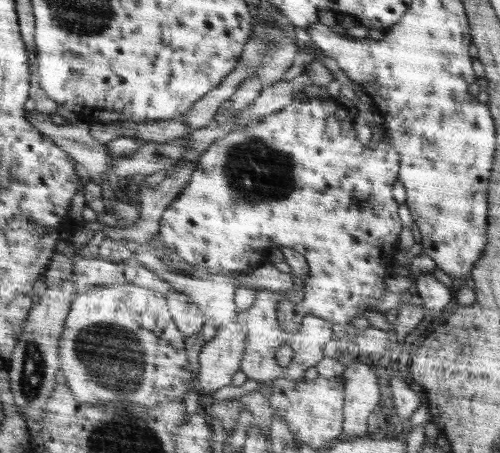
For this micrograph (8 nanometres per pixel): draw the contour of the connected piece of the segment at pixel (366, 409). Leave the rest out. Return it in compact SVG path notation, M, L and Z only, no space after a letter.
M356 359L346 366L341 375L346 379L345 437L368 437L367 417L375 410L381 393L377 376L367 364Z

